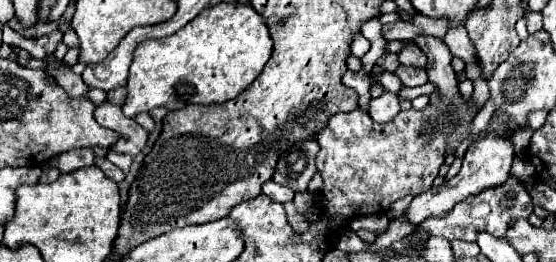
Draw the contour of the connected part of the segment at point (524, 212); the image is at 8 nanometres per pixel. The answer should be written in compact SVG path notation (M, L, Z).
M509 174L509 178L503 184L493 186L489 190L483 190L481 194L475 194L475 196L459 202L445 216L425 218L425 222L421 222L419 228L429 232L429 236L443 236L447 240L461 238L461 240L471 242L471 240L475 240L477 232L481 232L481 230L485 230L493 236L505 238L505 230L507 230L509 222L515 220L515 218L529 218L531 212L533 212L533 200L531 200L531 194L529 194L525 182L519 180L517 176Z

